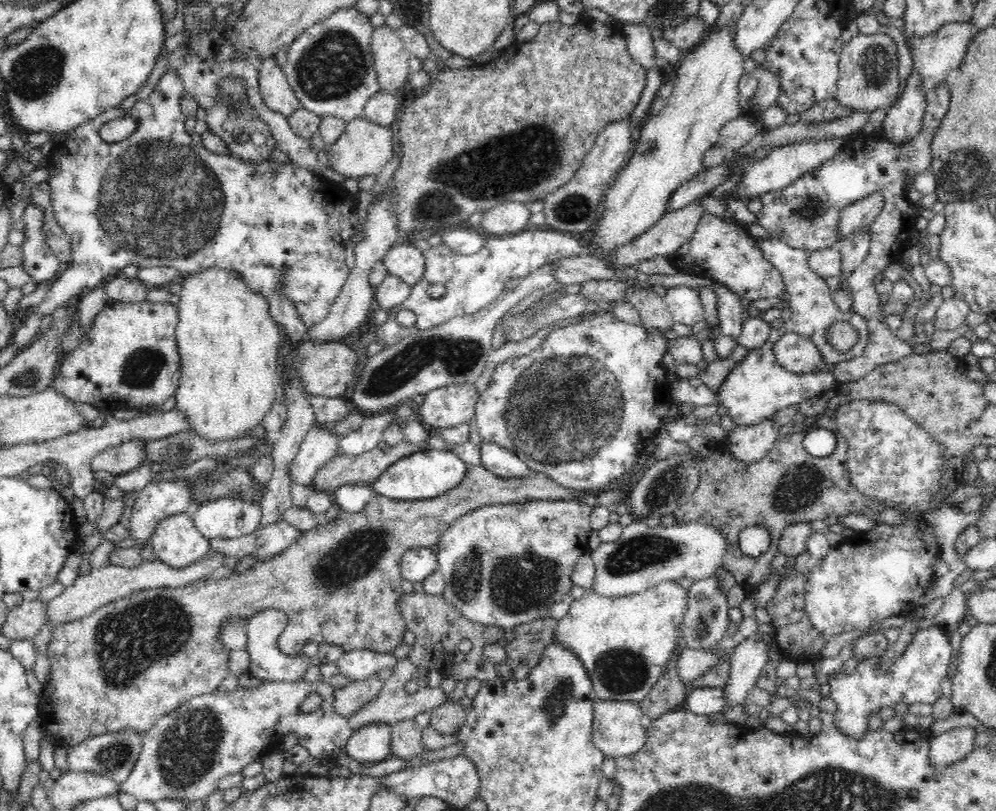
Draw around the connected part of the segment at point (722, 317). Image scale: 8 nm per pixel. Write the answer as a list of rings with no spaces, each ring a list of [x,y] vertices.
[[[714,280],[713,291],[717,294],[718,317],[716,320],[721,334],[737,339],[740,336],[743,322],[746,320],[742,316],[741,298],[732,289]]]

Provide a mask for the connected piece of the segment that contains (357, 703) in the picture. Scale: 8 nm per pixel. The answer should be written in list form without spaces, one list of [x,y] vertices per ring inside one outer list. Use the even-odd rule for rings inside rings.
[[[377,675],[364,678],[364,680],[350,681],[346,686],[335,689],[335,711],[342,716],[349,716],[360,710],[367,702],[374,700],[380,694],[384,682]]]

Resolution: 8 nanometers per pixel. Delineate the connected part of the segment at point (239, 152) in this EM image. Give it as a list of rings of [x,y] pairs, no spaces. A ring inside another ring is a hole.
[[[226,76],[220,80],[218,88],[217,106],[206,110],[206,124],[208,130],[220,137],[228,146],[228,156],[238,156],[245,162],[253,162],[255,166],[262,166],[264,162],[272,162],[271,153],[278,149],[278,143],[274,141],[270,128],[260,120],[260,113],[252,110],[248,96],[245,94],[243,78]]]

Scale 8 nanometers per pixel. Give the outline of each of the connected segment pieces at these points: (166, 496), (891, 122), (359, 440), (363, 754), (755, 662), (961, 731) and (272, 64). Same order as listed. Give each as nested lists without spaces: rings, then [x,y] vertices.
[[[184,479],[153,480],[139,490],[130,518],[130,535],[137,539],[136,546],[151,542],[152,533],[161,520],[186,512],[194,500],[191,491],[190,482]]]
[[[916,67],[906,80],[906,86],[896,104],[892,104],[883,123],[883,135],[889,142],[906,144],[912,138],[920,136],[924,122],[927,100],[920,75]]]
[[[396,408],[380,413],[364,416],[362,426],[343,435],[339,439],[337,454],[342,456],[356,456],[362,452],[370,452],[378,446],[378,442],[383,440],[384,429],[394,421]]]
[[[371,723],[352,734],[345,750],[354,760],[378,763],[392,756],[391,736],[392,726]]]
[[[758,632],[734,647],[730,676],[723,686],[725,708],[738,706],[756,686],[756,679],[769,661],[769,647],[758,637]]]
[[[954,728],[934,737],[929,742],[929,764],[940,772],[940,768],[952,766],[974,750],[976,731],[972,728]]]
[[[274,56],[266,58],[258,67],[258,84],[261,100],[272,110],[288,117],[294,110],[302,108],[294,94],[282,67]]]

